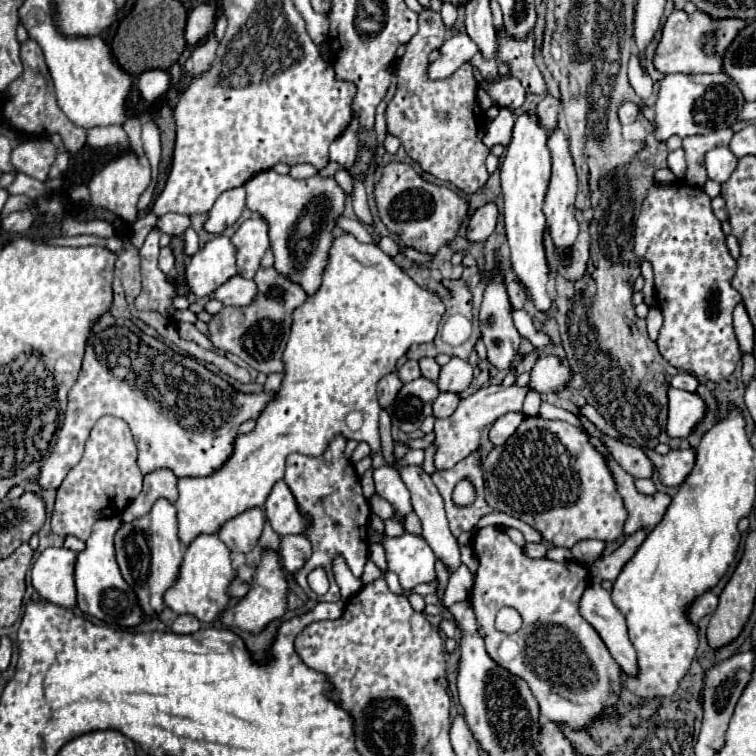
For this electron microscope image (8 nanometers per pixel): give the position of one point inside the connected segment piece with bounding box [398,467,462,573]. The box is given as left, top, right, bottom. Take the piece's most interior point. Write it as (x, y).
(427, 502)

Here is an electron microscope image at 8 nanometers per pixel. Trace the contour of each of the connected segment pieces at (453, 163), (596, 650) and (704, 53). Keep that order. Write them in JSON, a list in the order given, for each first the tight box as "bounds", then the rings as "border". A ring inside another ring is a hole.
[{"bounds":[386,9,490,193],"border":[[[432,9],[418,13],[418,31],[406,43],[406,53],[396,69],[396,93],[386,107],[386,131],[400,139],[408,157],[414,159],[424,173],[456,185],[462,193],[474,193],[490,177],[484,165],[490,149],[482,143],[486,115],[476,101],[478,83],[470,63],[446,79],[428,77],[429,55],[443,45],[445,35],[440,13]]]},{"bounds":[470,527,620,731],"border":[[[496,527],[480,529],[474,535],[472,547],[480,565],[470,591],[470,603],[488,655],[530,685],[540,713],[548,721],[584,731],[596,719],[616,719],[620,715],[616,711],[620,667],[596,629],[578,611],[580,597],[590,583],[588,569],[576,561],[556,563],[546,557],[530,559]],[[502,607],[518,609],[524,619],[522,629],[514,635],[500,633],[494,627],[494,617]]]},{"bounds":[652,11,744,75],"border":[[[674,11],[662,27],[662,37],[654,49],[652,63],[662,75],[720,73],[722,71],[720,57],[724,55],[726,47],[734,41],[734,37],[742,27],[744,27],[744,21],[740,19],[710,19],[700,11],[694,11],[692,15],[686,15],[684,11]]]}]

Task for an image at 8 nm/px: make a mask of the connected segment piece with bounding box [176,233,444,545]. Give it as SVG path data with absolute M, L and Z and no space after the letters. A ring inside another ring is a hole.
M350 233L334 237L320 289L306 297L306 301L292 313L292 329L282 355L284 381L274 399L258 415L256 427L250 433L236 435L236 441L232 443L232 457L228 457L216 473L208 477L178 479L180 497L176 501L176 509L180 541L188 545L200 533L216 533L230 517L236 517L252 507L262 507L274 483L284 477L288 455L302 453L318 457L338 435L344 439L366 441L372 449L374 467L382 467L386 461L378 437L378 381L396 371L396 361L406 355L410 345L430 343L436 337L442 315L444 303L440 297L416 285L414 279L410 279L378 245L360 243Z

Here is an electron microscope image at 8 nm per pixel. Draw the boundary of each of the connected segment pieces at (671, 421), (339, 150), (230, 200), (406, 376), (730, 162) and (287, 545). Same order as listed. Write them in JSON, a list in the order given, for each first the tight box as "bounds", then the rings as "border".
[{"bounds":[668,389,706,437],"border":[[[668,389],[668,437],[686,437],[698,421],[704,419],[706,405],[696,393],[688,393],[682,389]]]},{"bounds":[330,119,358,172],"border":[[[352,119],[350,127],[330,145],[330,159],[345,167],[347,172],[356,161],[356,149],[358,149],[358,121]]]},{"bounds":[204,187,246,233],"border":[[[236,187],[236,189],[230,189],[230,191],[224,191],[214,207],[208,211],[208,219],[204,223],[204,231],[208,233],[222,233],[226,227],[234,225],[242,211],[246,207],[246,191],[244,187]]]},{"bounds":[398,359,420,383],"border":[[[408,359],[400,369],[398,369],[398,377],[402,383],[410,383],[414,379],[420,377],[420,367],[418,367],[418,361],[414,359]]]},{"bounds":[704,147,738,183],"border":[[[716,147],[716,149],[708,151],[704,157],[704,165],[708,169],[708,179],[718,181],[718,183],[728,181],[728,177],[736,169],[736,163],[738,163],[738,159],[734,157],[734,153],[728,147]]]},{"bounds":[280,535,312,577],"border":[[[286,535],[280,543],[280,555],[284,569],[294,577],[312,555],[312,543],[306,535]]]}]

